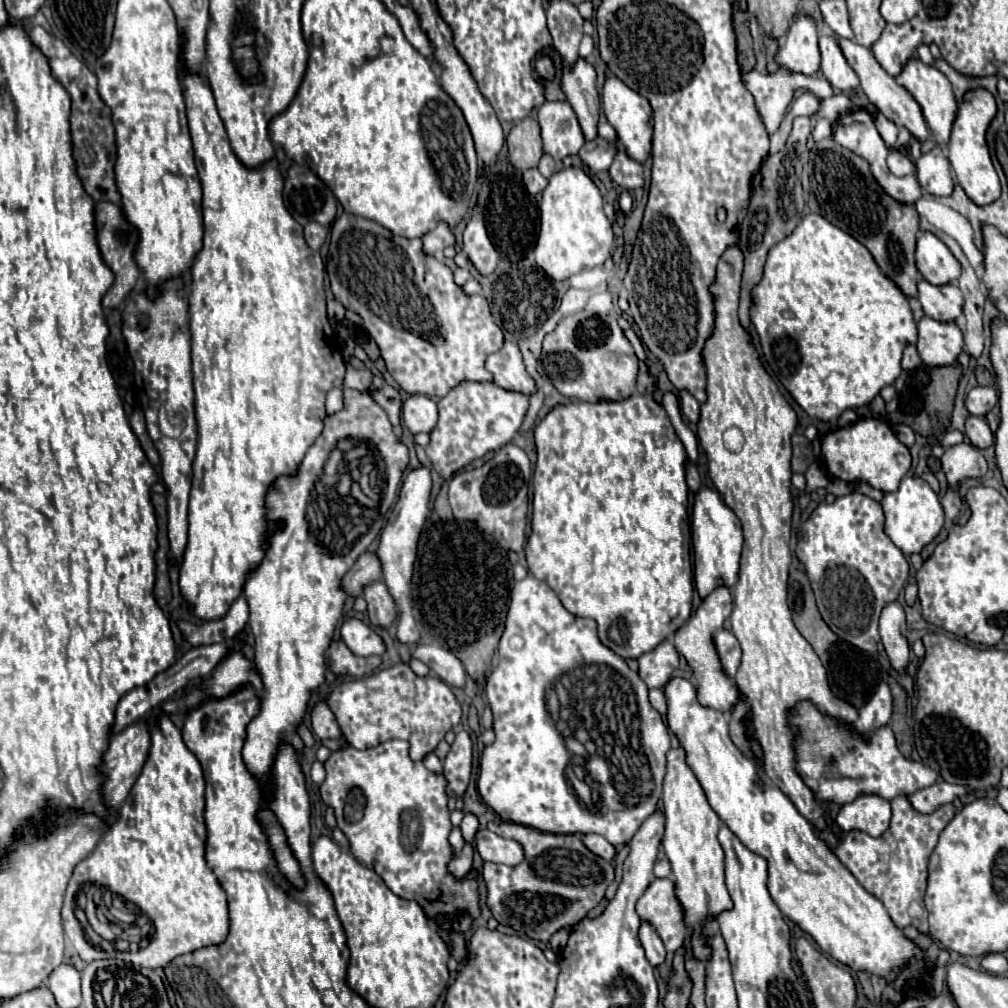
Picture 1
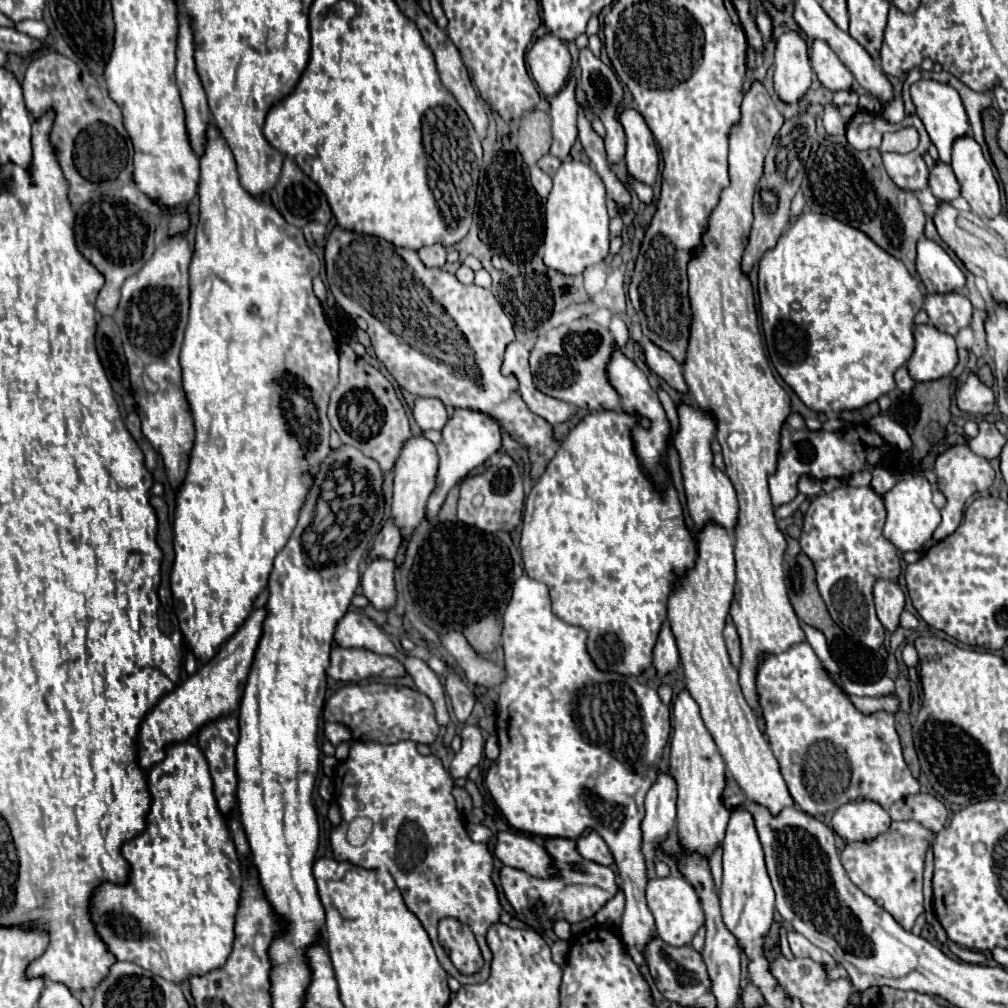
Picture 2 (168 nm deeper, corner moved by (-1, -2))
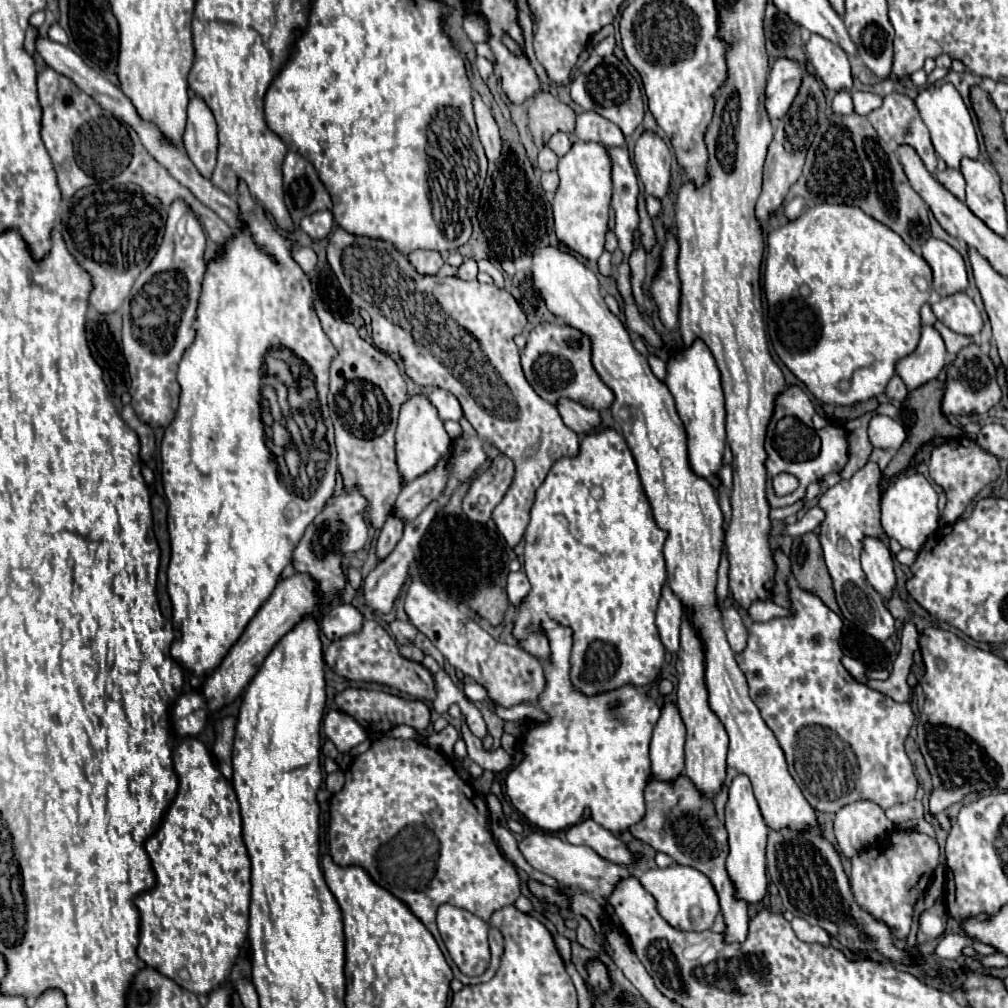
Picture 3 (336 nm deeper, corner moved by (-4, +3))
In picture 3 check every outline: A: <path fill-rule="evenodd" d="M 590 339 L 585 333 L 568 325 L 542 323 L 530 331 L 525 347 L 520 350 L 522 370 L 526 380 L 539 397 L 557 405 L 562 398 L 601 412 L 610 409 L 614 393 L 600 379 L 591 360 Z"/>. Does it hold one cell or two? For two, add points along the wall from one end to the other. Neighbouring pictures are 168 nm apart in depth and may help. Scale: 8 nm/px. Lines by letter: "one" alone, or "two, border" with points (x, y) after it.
A: one

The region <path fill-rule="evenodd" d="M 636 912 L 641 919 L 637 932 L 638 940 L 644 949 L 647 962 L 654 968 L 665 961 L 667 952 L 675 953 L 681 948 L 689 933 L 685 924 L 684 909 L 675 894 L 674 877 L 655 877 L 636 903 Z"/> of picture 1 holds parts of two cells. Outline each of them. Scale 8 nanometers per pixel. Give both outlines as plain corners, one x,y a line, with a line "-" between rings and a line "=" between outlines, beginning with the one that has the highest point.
655,877
636,903
636,912
641,921
654,926
667,952
675,953
684,945
689,931
684,909
675,894
674,877
=
641,921
637,936
644,949
647,962
650,962
653,968
662,964
665,961
667,951
654,926
651,926
647,921

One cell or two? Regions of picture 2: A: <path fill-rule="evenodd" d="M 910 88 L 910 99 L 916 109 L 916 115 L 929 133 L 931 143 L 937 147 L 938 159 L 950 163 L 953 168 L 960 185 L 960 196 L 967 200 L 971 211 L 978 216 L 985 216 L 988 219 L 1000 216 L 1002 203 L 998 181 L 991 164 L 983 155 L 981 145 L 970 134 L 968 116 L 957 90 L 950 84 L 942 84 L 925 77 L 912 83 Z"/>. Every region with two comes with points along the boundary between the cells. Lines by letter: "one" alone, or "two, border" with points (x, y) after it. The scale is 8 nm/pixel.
A: two, border (969, 133), (959, 135), (952, 142), (950, 162)

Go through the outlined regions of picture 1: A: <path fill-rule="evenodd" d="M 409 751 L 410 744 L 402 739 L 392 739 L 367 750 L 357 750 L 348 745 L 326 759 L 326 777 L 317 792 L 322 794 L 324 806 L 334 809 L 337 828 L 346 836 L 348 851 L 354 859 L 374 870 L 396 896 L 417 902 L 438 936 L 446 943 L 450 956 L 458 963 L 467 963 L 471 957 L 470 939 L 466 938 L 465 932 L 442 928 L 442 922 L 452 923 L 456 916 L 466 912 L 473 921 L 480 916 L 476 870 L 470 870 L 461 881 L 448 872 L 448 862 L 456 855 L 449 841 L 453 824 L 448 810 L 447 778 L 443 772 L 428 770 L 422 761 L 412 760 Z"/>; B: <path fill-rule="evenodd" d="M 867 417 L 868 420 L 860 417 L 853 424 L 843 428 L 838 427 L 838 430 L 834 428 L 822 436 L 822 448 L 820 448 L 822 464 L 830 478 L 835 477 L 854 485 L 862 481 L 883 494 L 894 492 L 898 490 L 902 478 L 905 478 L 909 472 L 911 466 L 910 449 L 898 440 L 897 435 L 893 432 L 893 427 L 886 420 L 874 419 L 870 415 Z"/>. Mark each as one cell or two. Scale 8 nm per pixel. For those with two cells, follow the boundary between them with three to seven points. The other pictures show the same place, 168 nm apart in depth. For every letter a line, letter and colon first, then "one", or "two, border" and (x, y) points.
A: one
B: one

